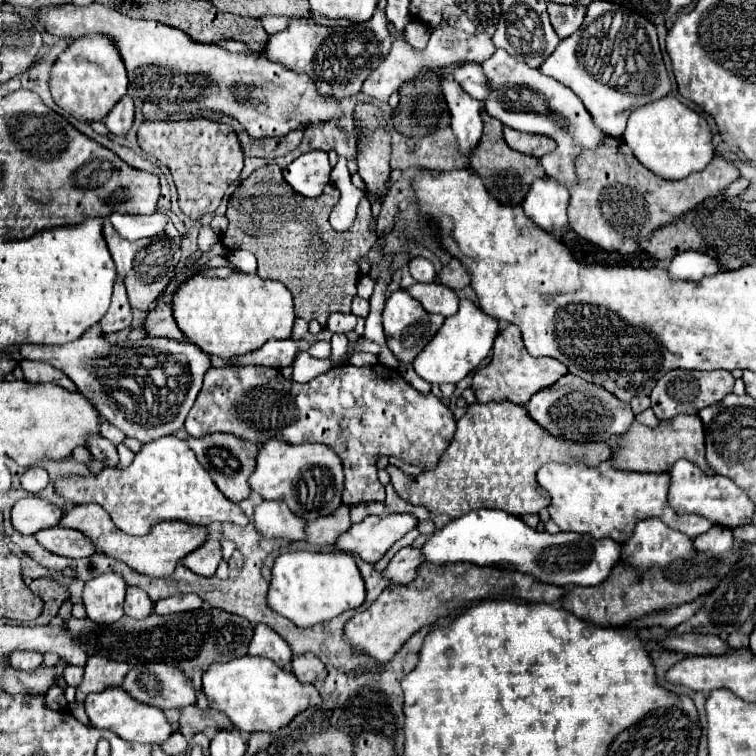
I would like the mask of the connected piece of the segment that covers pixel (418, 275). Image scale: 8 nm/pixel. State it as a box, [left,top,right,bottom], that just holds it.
[409,257,437,283]

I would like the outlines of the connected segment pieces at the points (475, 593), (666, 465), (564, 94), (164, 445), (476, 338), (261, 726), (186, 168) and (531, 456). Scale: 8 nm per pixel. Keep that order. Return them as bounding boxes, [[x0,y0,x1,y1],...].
[[343,563,563,663],[611,415,715,473],[481,49,609,189],[55,435,247,535],[413,299,497,385],[203,657,321,731],[137,119,243,219],[385,401,609,517]]

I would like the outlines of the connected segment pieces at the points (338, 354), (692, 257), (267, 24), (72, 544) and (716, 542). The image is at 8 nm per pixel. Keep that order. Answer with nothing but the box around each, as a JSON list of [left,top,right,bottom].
[[331,333,349,359],[667,251,719,281],[259,15,289,35],[33,527,95,559],[693,527,733,557]]

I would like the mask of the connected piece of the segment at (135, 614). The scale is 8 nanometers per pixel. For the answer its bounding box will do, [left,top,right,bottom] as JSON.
[125,587,153,619]

